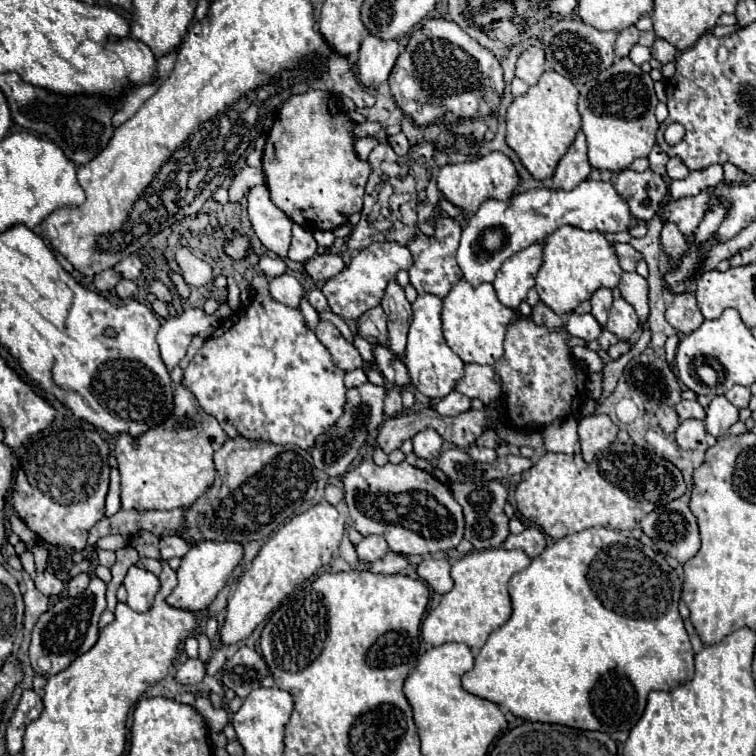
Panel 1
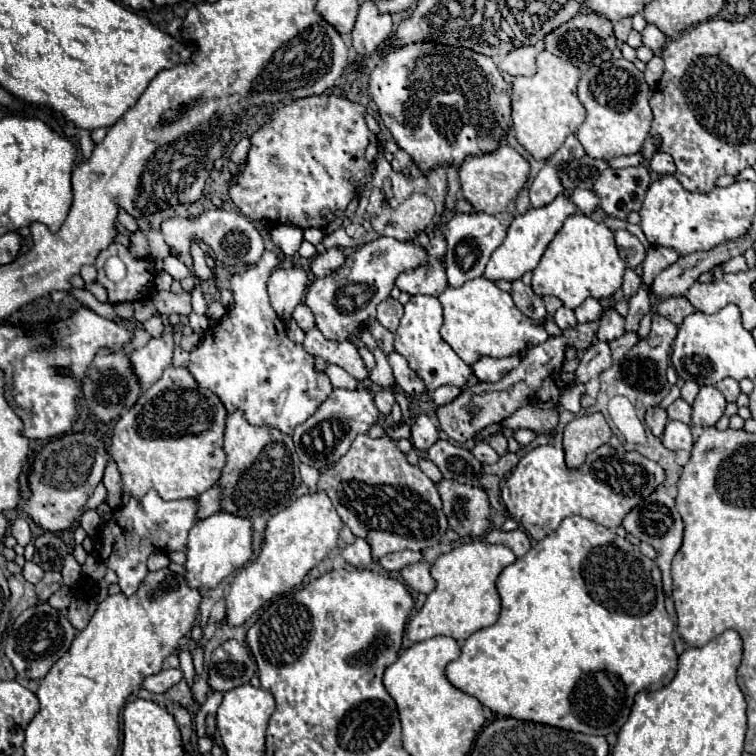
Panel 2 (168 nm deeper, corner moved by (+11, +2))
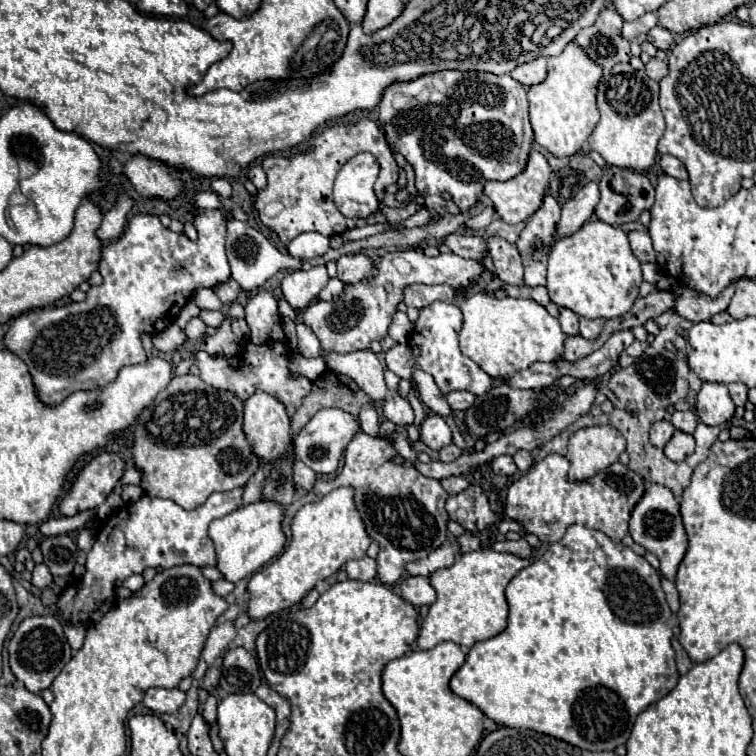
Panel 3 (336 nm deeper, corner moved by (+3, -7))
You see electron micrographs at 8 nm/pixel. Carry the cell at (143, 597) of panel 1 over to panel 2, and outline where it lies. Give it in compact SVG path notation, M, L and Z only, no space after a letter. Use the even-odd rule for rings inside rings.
M156 491L146 493L142 499L130 499L124 509L116 509L106 521L100 541L100 559L114 569L118 585L126 597L134 595L142 579L146 577L146 559L154 552L186 552L186 537L190 527L196 523L196 505L192 499L184 501L162 501ZM106 539L116 539L112 545ZM155 543L155 544L153 544Z

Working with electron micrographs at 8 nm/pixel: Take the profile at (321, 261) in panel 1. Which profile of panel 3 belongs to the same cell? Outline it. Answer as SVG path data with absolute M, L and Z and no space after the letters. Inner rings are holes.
M364 252L346 254L338 260L338 278L346 284L356 284L356 282L376 276L376 274L378 274L376 262L370 256L366 256Z

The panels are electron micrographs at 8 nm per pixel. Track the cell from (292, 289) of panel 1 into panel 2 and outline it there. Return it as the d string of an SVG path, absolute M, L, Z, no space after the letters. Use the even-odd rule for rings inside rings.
M278 267L272 271L272 277L268 281L268 295L270 303L276 309L276 313L282 319L290 319L294 307L302 301L304 291L306 291L306 271L298 267Z

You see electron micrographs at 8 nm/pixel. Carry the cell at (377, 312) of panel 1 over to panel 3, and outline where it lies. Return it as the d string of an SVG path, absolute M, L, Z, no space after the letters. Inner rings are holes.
M398 344L386 352L386 366L400 378L410 380L414 372L414 356L408 344Z

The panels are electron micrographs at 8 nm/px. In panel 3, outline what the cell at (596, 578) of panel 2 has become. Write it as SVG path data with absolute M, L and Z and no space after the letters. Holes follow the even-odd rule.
M574 524L566 530L564 538L554 542L540 560L534 560L530 566L526 566L524 570L520 570L510 584L506 586L506 600L510 606L508 612L508 626L494 638L476 642L468 656L466 662L460 666L460 670L452 676L450 680L450 690L476 704L480 708L480 712L484 716L488 716L490 720L494 720L500 726L508 726L508 728L528 728L540 734L548 734L552 738L560 738L576 748L582 750L592 750L592 752L604 752L604 750L614 750L620 744L626 744L628 734L634 726L636 716L646 710L650 704L658 702L660 698L664 698L664 694L668 694L676 682L678 682L678 670L676 670L676 662L674 662L674 650L672 650L672 628L670 628L670 608L668 602L664 598L662 586L660 586L660 574L658 570L654 570L644 556L634 554L628 546L624 544L616 544L612 542L604 532L600 530L592 530L586 528L582 524Z

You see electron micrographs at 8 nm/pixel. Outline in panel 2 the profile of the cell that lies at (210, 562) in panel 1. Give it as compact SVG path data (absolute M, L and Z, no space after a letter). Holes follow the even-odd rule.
M214 513L212 517L196 523L188 535L186 547L186 581L192 589L214 589L222 579L226 579L234 569L242 567L252 559L252 525L242 517L232 517L228 513Z

